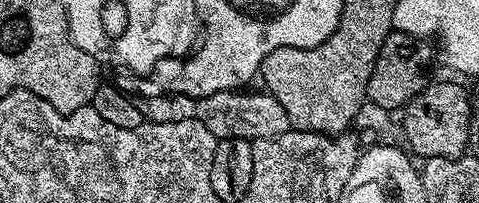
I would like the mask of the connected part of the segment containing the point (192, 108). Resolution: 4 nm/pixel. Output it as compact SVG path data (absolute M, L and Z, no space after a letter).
M226 90L208 98L190 98L178 92L172 94L152 93L152 102L146 105L143 116L148 122L180 122L181 120L197 120L213 132L217 140L225 138L276 138L292 130L289 112L277 104L277 100L266 92L260 94L243 94Z

